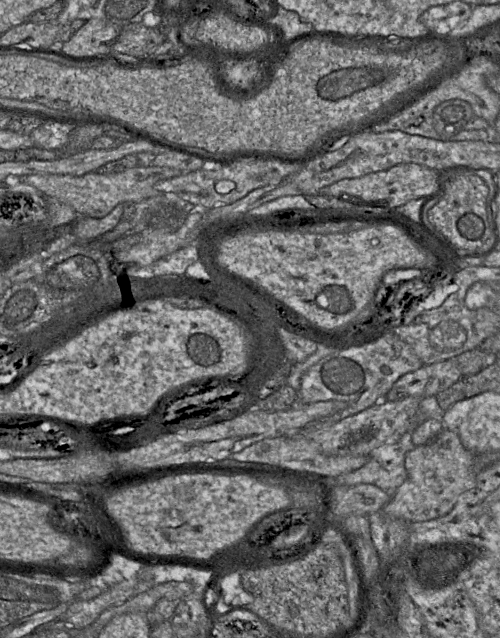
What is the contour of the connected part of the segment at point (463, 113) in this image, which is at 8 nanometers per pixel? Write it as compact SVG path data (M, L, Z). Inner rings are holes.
M459 99L448 100L434 110L433 127L439 140L450 141L473 117L475 116L470 104Z

